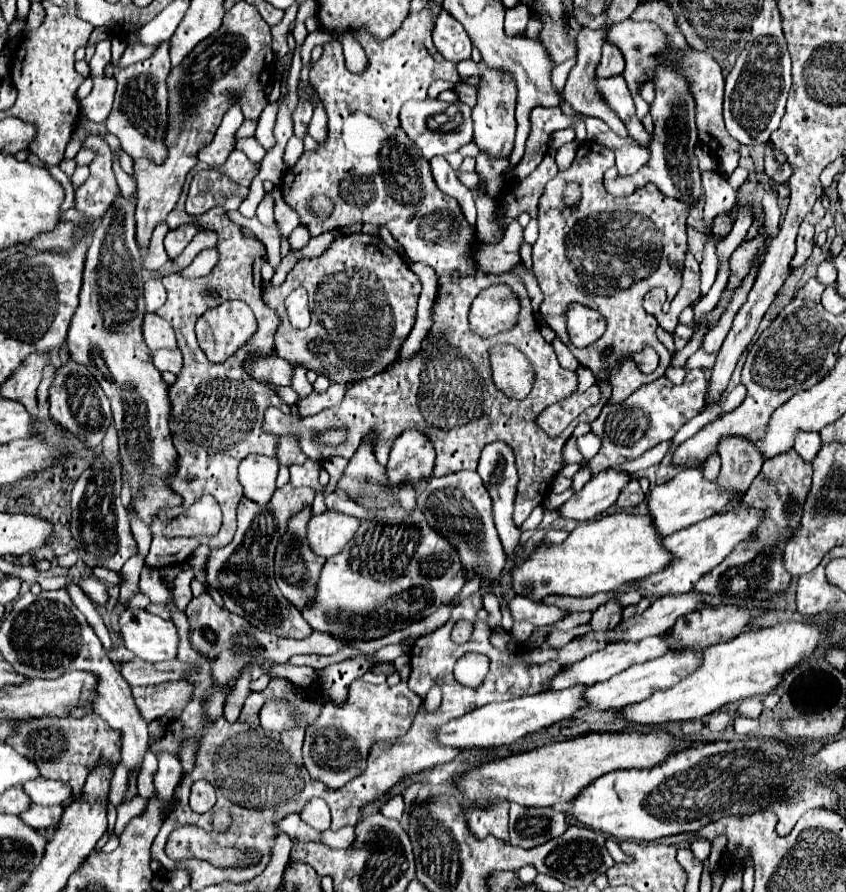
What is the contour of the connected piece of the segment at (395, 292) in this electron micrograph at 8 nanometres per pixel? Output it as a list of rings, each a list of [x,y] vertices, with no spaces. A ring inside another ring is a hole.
[[[355,233],[337,237],[319,257],[297,261],[295,267],[287,273],[287,279],[281,287],[265,287],[263,301],[279,315],[281,321],[275,333],[275,351],[279,357],[287,359],[289,363],[301,361],[301,365],[305,365],[307,369],[323,373],[335,383],[349,383],[381,373],[387,365],[397,361],[399,349],[415,321],[419,291],[421,283],[417,275],[381,237],[369,237],[367,241],[363,241],[363,233]],[[299,285],[309,291],[311,327],[307,327],[305,331],[287,327],[287,315],[283,307],[287,295]]]

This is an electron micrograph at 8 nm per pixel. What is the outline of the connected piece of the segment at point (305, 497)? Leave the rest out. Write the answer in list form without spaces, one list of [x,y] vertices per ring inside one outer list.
[[[289,483],[283,489],[277,489],[267,505],[259,505],[243,497],[237,507],[237,533],[233,541],[227,547],[213,549],[209,553],[207,581],[221,593],[225,609],[245,617],[257,629],[269,631],[277,637],[305,639],[313,633],[311,625],[301,617],[301,613],[289,601],[285,601],[273,573],[275,551],[287,531],[289,521],[301,509],[305,509],[305,505],[313,503],[313,497],[315,491],[311,487],[291,487]]]

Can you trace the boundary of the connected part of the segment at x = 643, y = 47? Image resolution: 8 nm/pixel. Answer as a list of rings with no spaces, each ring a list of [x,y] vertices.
[[[625,19],[623,23],[615,23],[613,27],[607,29],[605,33],[605,43],[617,47],[625,59],[625,71],[623,71],[623,77],[631,89],[631,95],[636,108],[636,116],[642,120],[647,113],[649,113],[649,105],[641,99],[641,95],[637,93],[637,87],[639,83],[645,83],[653,77],[653,61],[657,55],[665,55],[665,57],[671,57],[673,51],[665,51],[665,35],[661,33],[661,29],[657,29],[657,25],[649,23],[649,21],[641,21],[641,23],[635,23],[635,21],[629,21]]]

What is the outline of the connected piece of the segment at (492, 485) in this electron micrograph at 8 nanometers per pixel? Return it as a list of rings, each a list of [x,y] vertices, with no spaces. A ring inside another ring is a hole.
[[[493,441],[489,445],[485,445],[485,449],[481,451],[481,459],[479,459],[479,467],[477,473],[481,475],[487,491],[493,497],[493,513],[495,513],[495,527],[499,533],[499,539],[503,543],[503,549],[507,553],[509,559],[515,557],[515,551],[519,547],[519,535],[521,531],[513,525],[511,521],[511,513],[513,513],[513,497],[517,493],[517,469],[515,469],[515,455],[513,449],[503,443],[503,441]]]

